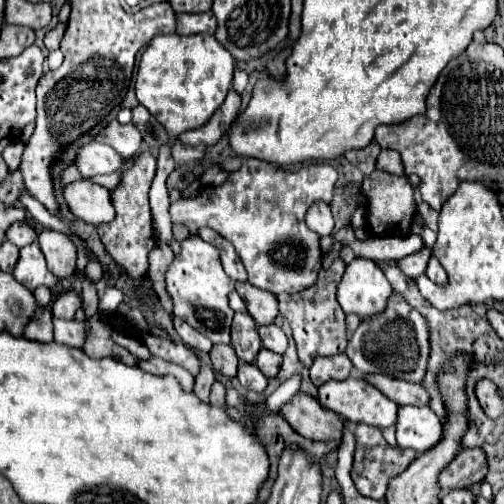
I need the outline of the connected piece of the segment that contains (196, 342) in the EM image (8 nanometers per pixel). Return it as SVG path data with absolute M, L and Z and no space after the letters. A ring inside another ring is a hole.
M174 317L174 329L176 329L176 333L180 335L180 339L182 339L188 347L198 349L198 351L204 351L204 353L208 353L208 351L212 349L212 343L210 343L202 333L198 333L196 329L192 329L186 321Z

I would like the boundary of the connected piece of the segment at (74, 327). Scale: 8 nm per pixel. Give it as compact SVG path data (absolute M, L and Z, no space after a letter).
M54 319L54 341L62 345L72 345L72 347L82 347L86 339L86 319Z

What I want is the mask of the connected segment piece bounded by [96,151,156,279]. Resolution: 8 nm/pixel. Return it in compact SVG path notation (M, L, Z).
M140 151L136 157L130 159L132 167L122 173L120 185L112 191L112 203L116 209L116 217L110 223L98 225L96 231L100 241L104 243L108 255L126 269L132 279L138 279L148 269L148 251L156 245L152 221L150 221L150 207L148 207L148 189L152 185L156 173L156 159L150 151Z

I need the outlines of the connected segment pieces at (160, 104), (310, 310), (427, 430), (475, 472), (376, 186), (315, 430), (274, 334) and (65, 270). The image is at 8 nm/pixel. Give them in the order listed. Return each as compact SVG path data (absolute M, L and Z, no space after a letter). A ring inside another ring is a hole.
M156 35L146 51L142 53L138 75L136 75L136 97L166 129L171 139L188 129L196 129L208 121L208 117L222 105L226 93L232 85L234 59L232 55L216 41L214 35Z
M338 257L330 269L322 269L318 273L318 281L308 287L306 291L300 291L298 295L278 295L280 301L280 315L288 319L292 327L292 335L298 349L298 359L304 367L310 367L314 357L333 356L344 353L346 349L346 325L344 325L344 311L336 301L336 285L342 279L344 273L344 261Z
M398 407L396 441L400 447L410 447L416 453L424 453L434 447L442 437L442 423L438 415L426 407Z
M480 447L462 449L450 461L450 465L440 473L438 485L442 487L442 491L472 487L472 485L484 481L486 473L488 473L486 453Z
M374 171L372 175L368 175L362 183L362 191L368 199L368 205L366 205L366 219L368 219L368 229L374 233L374 235L380 235L380 237L392 237L392 235L398 235L400 229L408 229L414 221L414 215L416 215L416 205L414 205L414 191L412 191L412 185L408 183L406 177L398 177L398 175L390 175L386 171Z
M296 393L280 411L298 435L310 441L336 441L338 445L342 443L344 421L332 411L322 409L318 399Z
M272 323L272 325L264 325L264 327L258 327L258 335L262 339L262 345L274 353L284 353L288 349L288 337L284 335L284 331Z
M48 229L38 235L38 241L50 271L58 279L72 277L76 271L76 247L72 245L72 241L64 233Z

